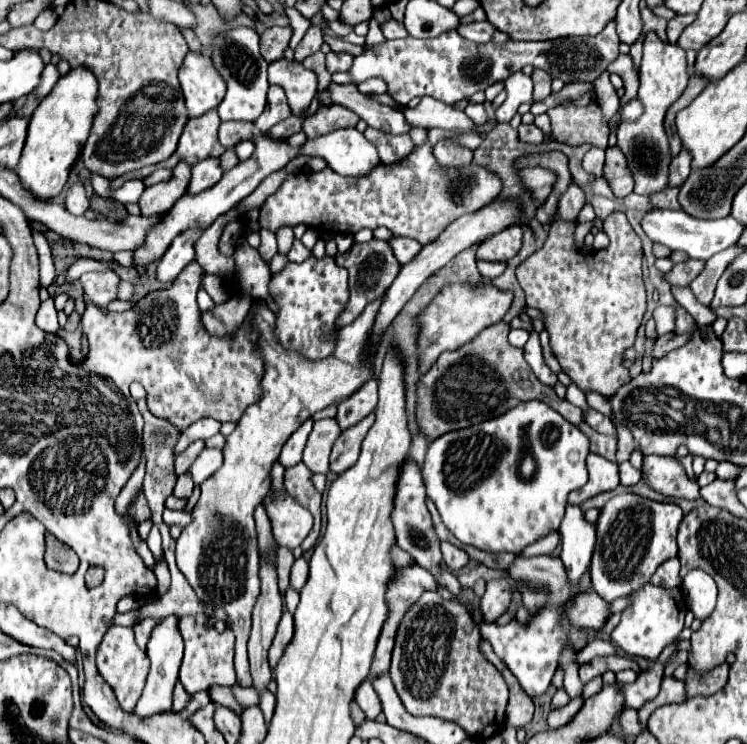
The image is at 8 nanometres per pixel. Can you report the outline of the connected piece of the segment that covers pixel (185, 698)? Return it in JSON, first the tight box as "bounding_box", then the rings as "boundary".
{"bounding_box":[173,680,190,712],"boundary":[[[178,680],[173,691],[173,709],[175,712],[182,711],[188,705],[190,695],[183,689],[182,683]]]}

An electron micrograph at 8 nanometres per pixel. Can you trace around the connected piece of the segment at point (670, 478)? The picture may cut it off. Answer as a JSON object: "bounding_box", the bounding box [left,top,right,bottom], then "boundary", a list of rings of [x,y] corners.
{"bounding_box":[641,455,699,499],"boundary":[[[645,455],[641,471],[643,471],[645,483],[663,495],[685,497],[685,499],[699,497],[697,481],[687,477],[685,467],[675,457]]]}

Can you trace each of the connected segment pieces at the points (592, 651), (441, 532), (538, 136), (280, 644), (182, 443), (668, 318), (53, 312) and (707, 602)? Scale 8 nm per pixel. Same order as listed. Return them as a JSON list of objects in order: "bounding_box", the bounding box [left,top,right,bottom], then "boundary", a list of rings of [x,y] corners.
[{"bounding_box":[577,638,615,666],"boundary":[[[596,638],[578,653],[577,662],[581,666],[597,656],[614,655],[615,653],[615,646],[611,642]]]},{"bounding_box":[427,499,457,545],"boundary":[[[427,499],[427,507],[429,507],[429,513],[431,513],[431,517],[433,517],[433,525],[435,525],[435,531],[439,539],[457,545],[457,537],[443,525],[443,521],[441,521],[441,517],[439,517],[439,511],[435,509],[435,503],[433,503],[431,499]]]},{"bounding_box":[519,125,545,143],"boundary":[[[521,125],[519,127],[519,137],[523,139],[523,141],[529,141],[529,143],[541,143],[543,139],[545,139],[545,133],[537,127],[537,125]]]},{"bounding_box":[269,611,295,669],"boundary":[[[289,611],[283,613],[281,617],[281,623],[279,623],[279,629],[277,629],[277,635],[273,639],[273,645],[269,649],[269,665],[271,669],[279,663],[279,659],[283,657],[287,645],[291,643],[291,637],[295,633],[295,625],[293,625],[293,615]]]},{"bounding_box":[175,417,221,453],"boundary":[[[203,417],[203,419],[195,421],[191,427],[187,427],[187,431],[181,433],[179,443],[175,447],[175,453],[185,451],[187,445],[191,445],[197,439],[209,439],[209,437],[213,437],[215,433],[219,433],[219,429],[221,429],[221,423],[215,421],[215,419],[211,419],[211,417]]]},{"bounding_box":[653,307,675,335],"boundary":[[[657,307],[653,311],[653,319],[657,325],[657,335],[673,333],[673,327],[675,327],[675,309],[673,307]]]},{"bounding_box":[37,297,59,333],"boundary":[[[51,297],[41,303],[39,313],[37,313],[37,325],[39,325],[43,331],[47,331],[47,333],[57,333],[57,331],[59,331],[57,309],[55,309],[55,303],[53,303]]]},{"bounding_box":[681,569,717,619],"boundary":[[[693,569],[685,575],[681,589],[687,595],[687,603],[689,609],[693,613],[697,613],[695,617],[705,619],[705,613],[711,613],[715,609],[715,601],[717,601],[717,585],[715,581],[709,577],[709,573],[705,573],[703,569]]]}]

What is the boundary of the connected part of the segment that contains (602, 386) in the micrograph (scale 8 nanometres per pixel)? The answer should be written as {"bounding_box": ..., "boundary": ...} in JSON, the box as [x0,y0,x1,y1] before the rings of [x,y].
{"bounding_box":[517,211,645,397],"boundary":[[[613,211],[613,213],[603,221],[603,231],[605,231],[607,237],[611,239],[611,243],[609,243],[607,249],[601,249],[601,251],[587,251],[587,253],[583,253],[583,251],[577,251],[577,249],[573,247],[573,234],[577,225],[577,221],[555,221],[555,223],[551,225],[551,231],[549,231],[549,237],[547,237],[545,245],[543,245],[537,253],[533,253],[527,261],[523,261],[523,263],[517,267],[517,279],[519,279],[519,283],[521,283],[521,287],[523,287],[525,295],[527,295],[527,307],[537,307],[539,311],[543,311],[543,315],[545,315],[545,319],[543,319],[543,321],[545,321],[545,329],[551,333],[551,349],[553,349],[553,353],[559,357],[559,363],[561,363],[563,371],[569,373],[571,381],[577,383],[581,391],[589,391],[589,389],[591,389],[591,391],[597,391],[597,393],[609,397],[609,395],[613,395],[623,383],[627,383],[627,381],[631,379],[631,377],[629,377],[629,371],[621,365],[621,361],[623,361],[623,351],[633,345],[637,327],[641,325],[641,319],[643,319],[643,313],[645,313],[645,285],[643,285],[643,275],[641,275],[643,248],[640,238],[630,226],[625,213],[621,211]]]}

